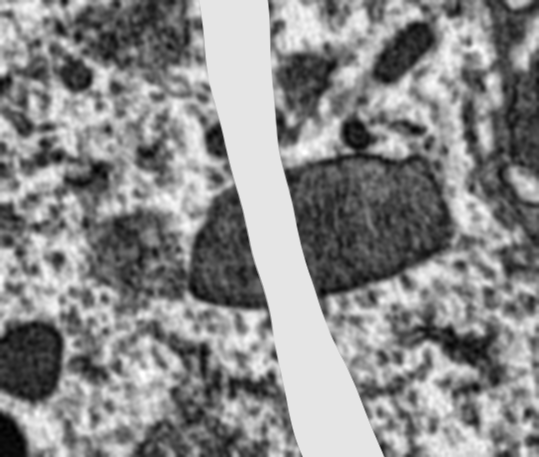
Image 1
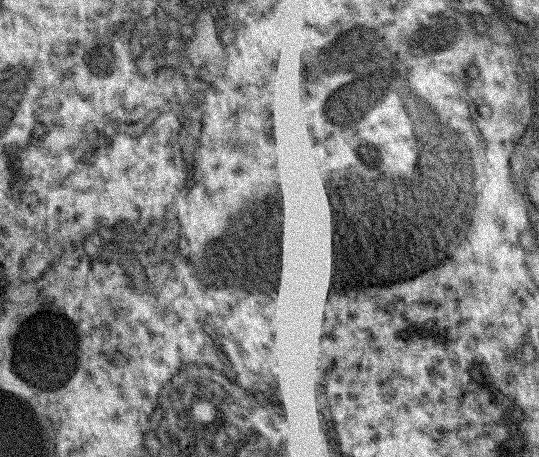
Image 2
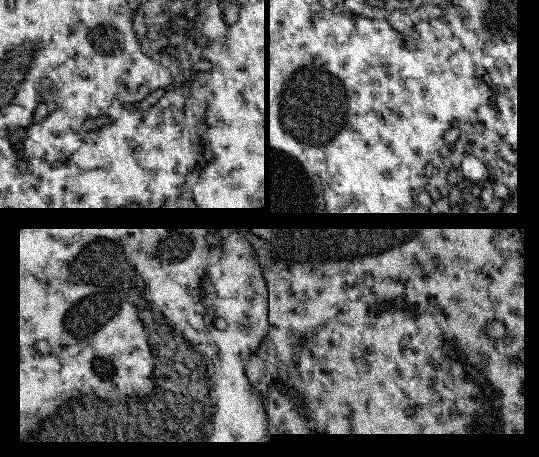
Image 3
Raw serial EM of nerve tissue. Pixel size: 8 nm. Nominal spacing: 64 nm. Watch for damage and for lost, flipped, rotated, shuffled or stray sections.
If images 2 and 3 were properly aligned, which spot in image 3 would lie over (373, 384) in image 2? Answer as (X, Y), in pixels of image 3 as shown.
(347, 360)

